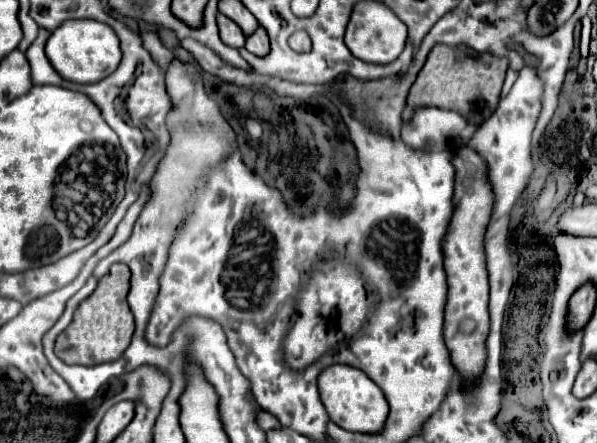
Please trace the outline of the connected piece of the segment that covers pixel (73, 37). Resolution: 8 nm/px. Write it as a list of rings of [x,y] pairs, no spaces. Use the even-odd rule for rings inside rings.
[[[69,20],[61,24],[61,28],[51,32],[45,46],[45,54],[53,70],[61,78],[69,82],[77,82],[77,84],[93,84],[93,82],[103,80],[105,76],[117,70],[119,60],[121,60],[117,34],[109,26],[95,20],[81,20],[81,22]]]

